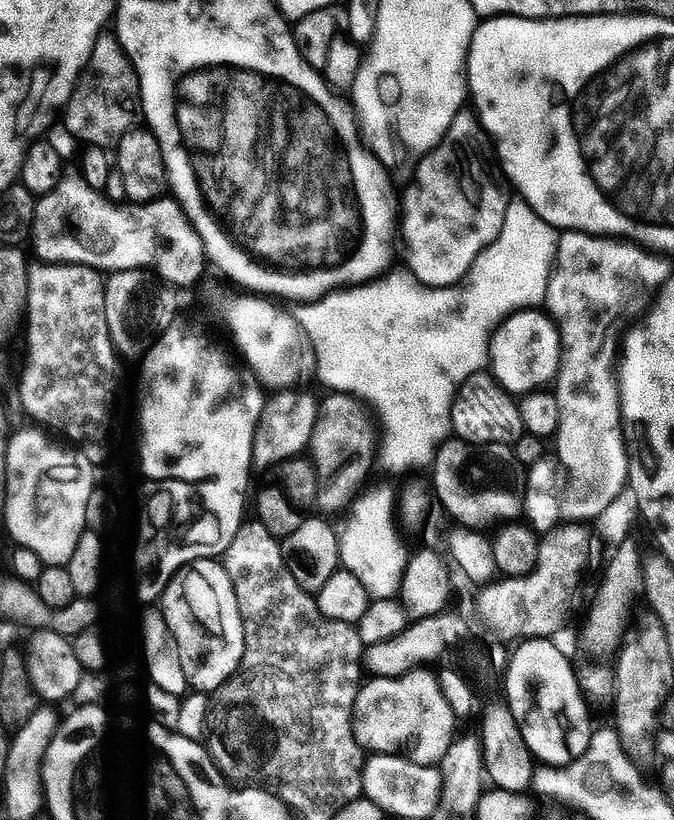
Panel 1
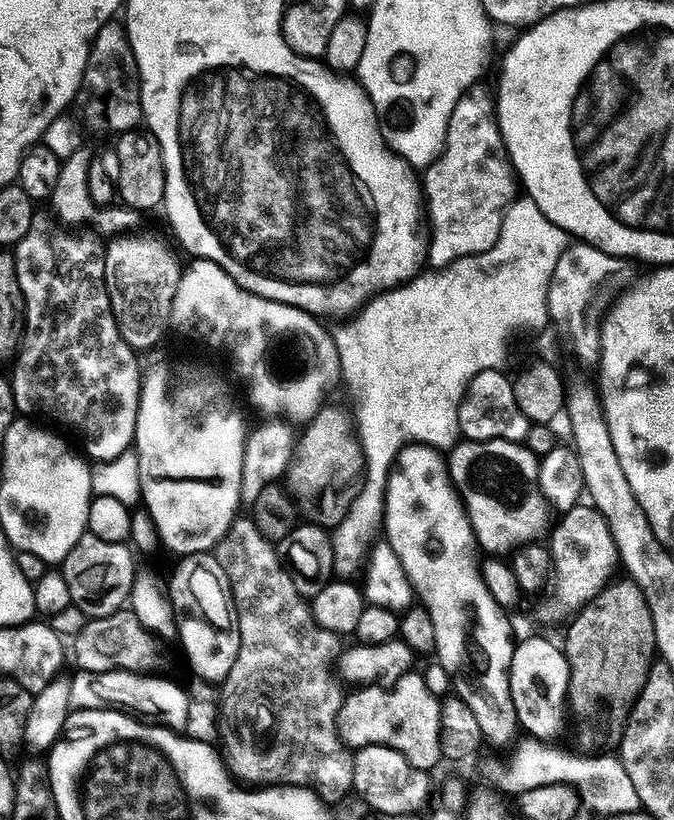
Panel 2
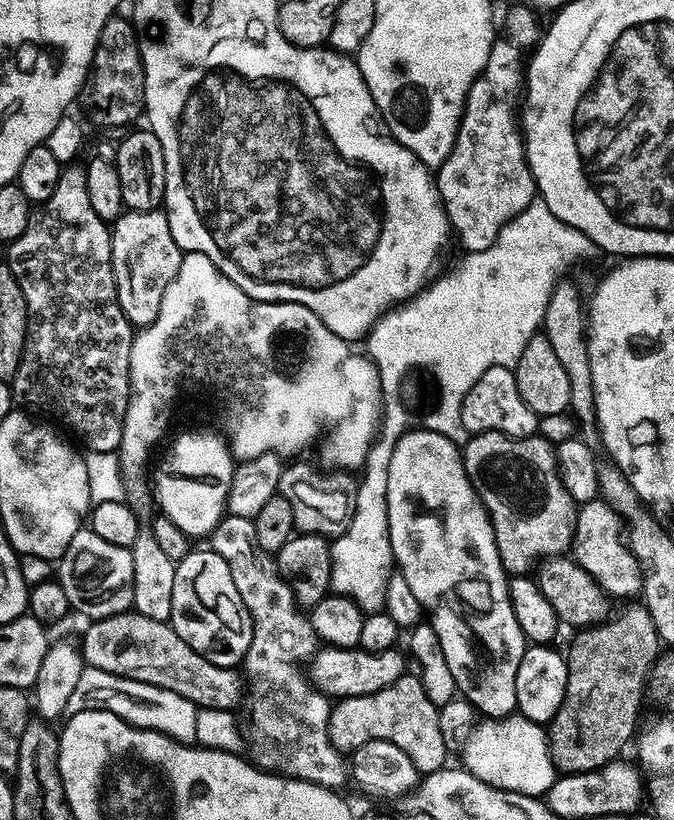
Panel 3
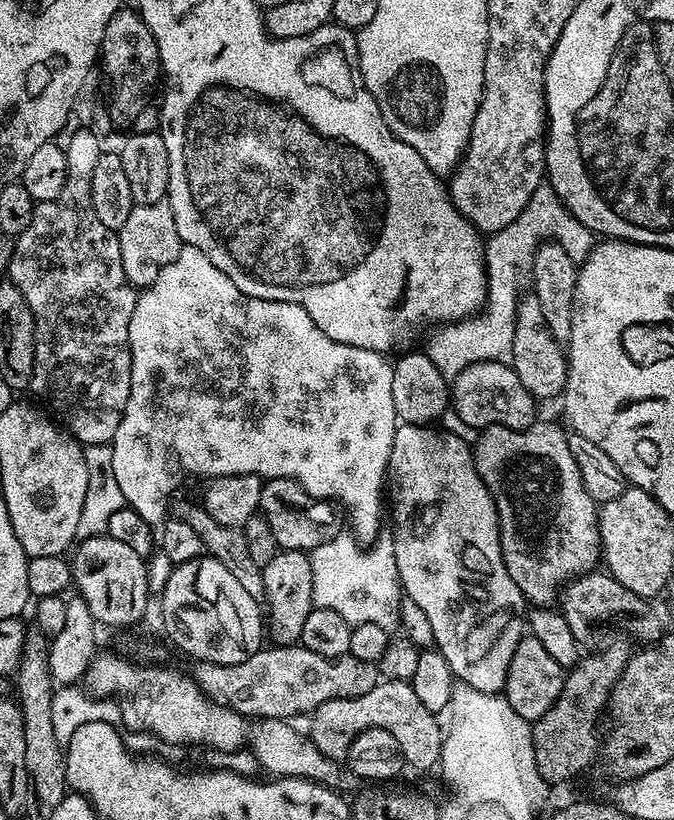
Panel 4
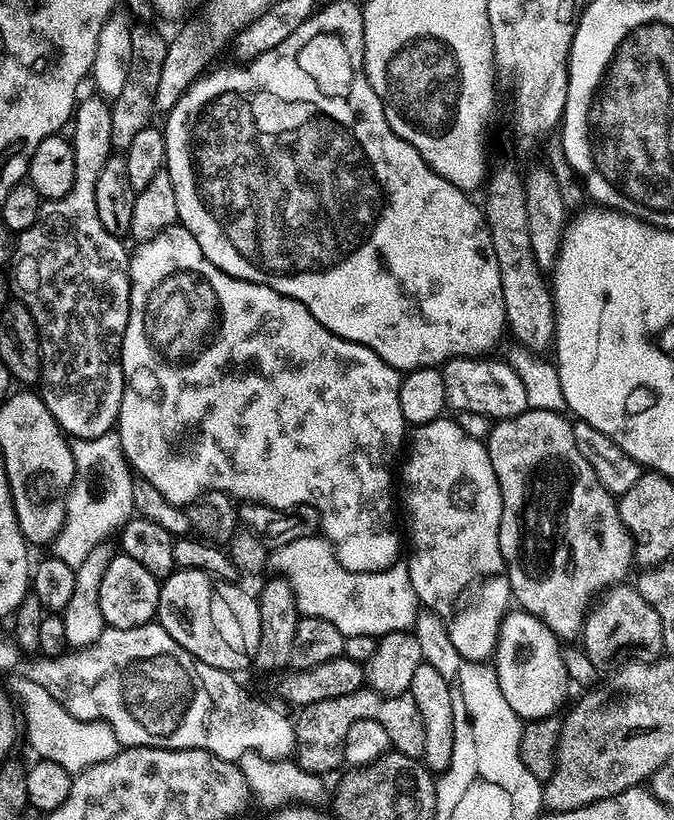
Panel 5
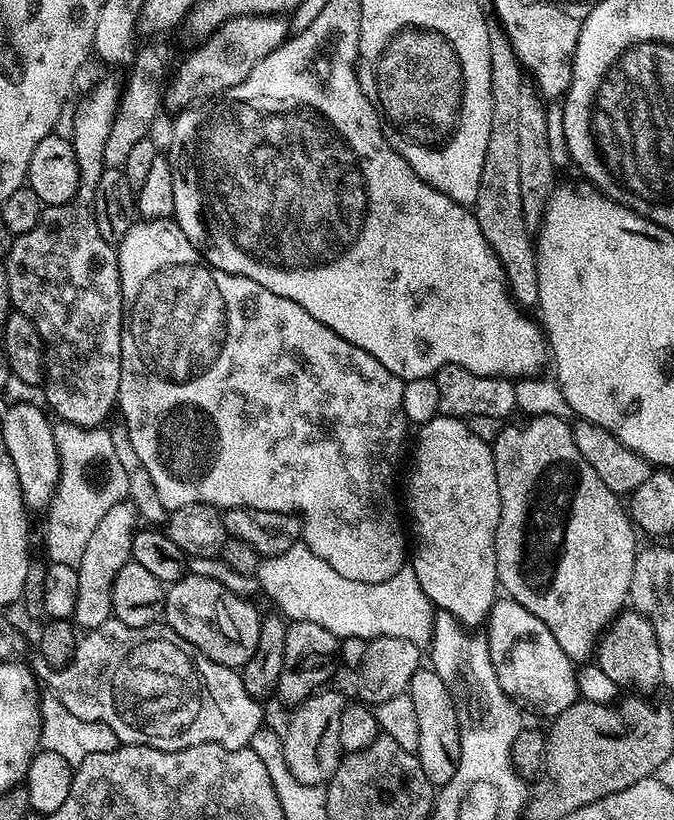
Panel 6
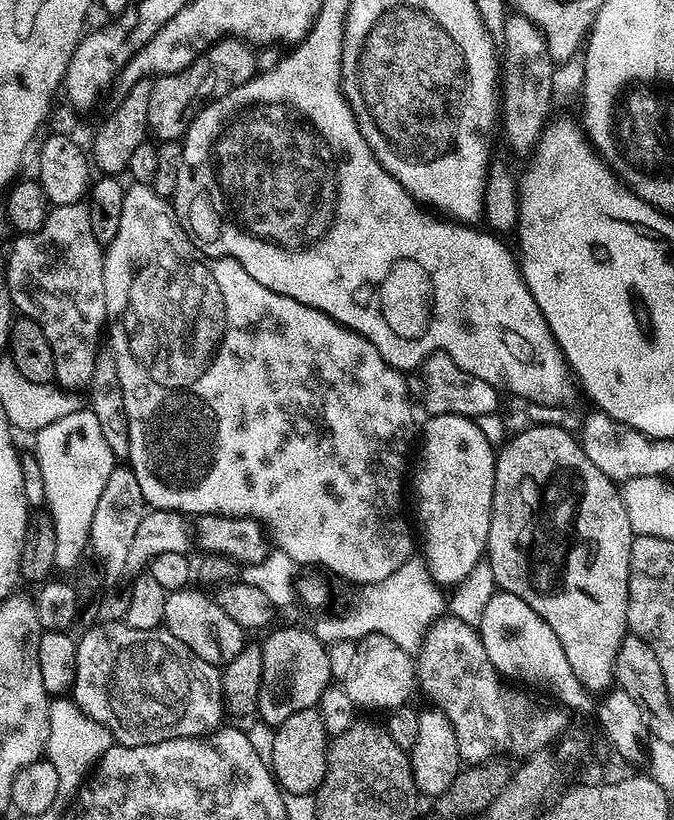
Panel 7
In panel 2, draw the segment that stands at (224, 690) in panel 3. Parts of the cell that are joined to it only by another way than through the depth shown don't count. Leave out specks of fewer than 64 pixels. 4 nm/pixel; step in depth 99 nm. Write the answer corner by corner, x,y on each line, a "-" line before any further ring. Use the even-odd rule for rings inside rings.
130,610
98,616
87,621
88,625
70,644
70,656
76,659
75,667
82,671
128,671
152,674
160,664
160,644
156,633
150,631

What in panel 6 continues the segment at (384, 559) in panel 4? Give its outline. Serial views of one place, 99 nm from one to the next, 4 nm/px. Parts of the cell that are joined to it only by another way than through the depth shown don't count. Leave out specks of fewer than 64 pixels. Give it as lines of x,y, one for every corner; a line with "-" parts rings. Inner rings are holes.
298,542
282,554
263,557
255,577
260,582
260,592
274,600
281,608
277,609
289,621
318,622
318,626
326,626
326,630
330,630
330,634
334,634
340,640
362,638
371,641
378,639
379,636
389,636
390,638
404,638
416,643
421,650
427,649
432,643
434,605
430,602
430,598
426,598
410,566
400,568
398,574
382,582
355,581
354,578
346,578
338,574
338,570
334,570
330,562
324,562
318,554
314,554
314,550
308,548
307,544

